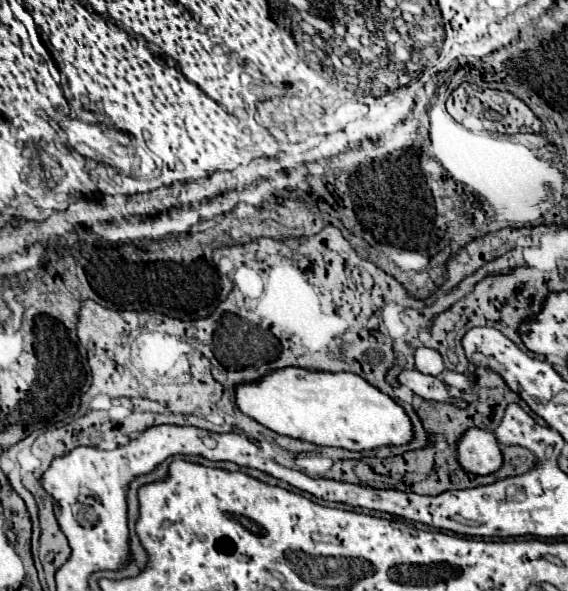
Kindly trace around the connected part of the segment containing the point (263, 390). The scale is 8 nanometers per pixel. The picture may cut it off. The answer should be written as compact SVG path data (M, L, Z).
M296 367L278 369L258 383L236 387L236 403L242 413L272 429L274 433L314 445L342 447L348 451L372 451L386 445L406 445L414 439L414 427L404 407L354 373L320 373Z

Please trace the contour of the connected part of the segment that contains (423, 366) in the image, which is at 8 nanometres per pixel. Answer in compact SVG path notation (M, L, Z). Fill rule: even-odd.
M420 347L418 349L418 371L424 375L438 377L442 373L442 357L434 349Z

